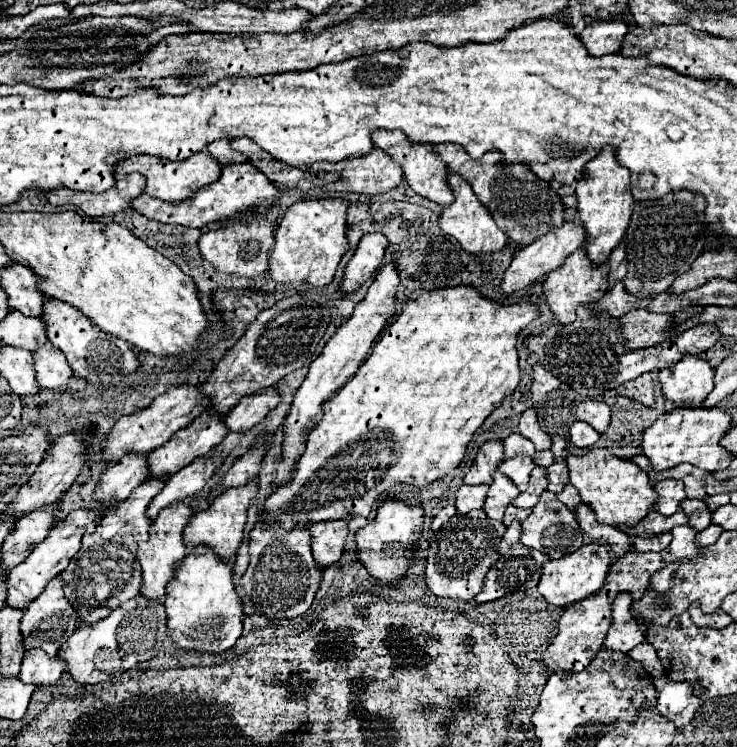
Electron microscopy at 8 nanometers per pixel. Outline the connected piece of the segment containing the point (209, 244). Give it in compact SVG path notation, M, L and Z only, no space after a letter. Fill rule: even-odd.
M252 218L252 222L232 222L228 226L202 234L198 246L202 256L220 272L252 278L268 270L268 250L274 244L272 232L274 232L274 222L264 218Z

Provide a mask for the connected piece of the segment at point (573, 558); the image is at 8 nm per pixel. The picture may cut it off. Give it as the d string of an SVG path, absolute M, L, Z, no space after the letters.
M588 542L582 544L580 550L576 550L570 556L562 556L560 560L548 560L542 566L542 576L538 582L538 592L554 606L570 606L574 602L580 602L592 594L596 594L602 586L604 586L604 578L610 570L610 554L606 550L606 546L596 544L596 542Z

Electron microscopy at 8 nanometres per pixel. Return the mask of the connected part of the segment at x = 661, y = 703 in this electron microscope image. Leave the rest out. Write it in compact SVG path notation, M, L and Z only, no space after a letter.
M656 678L654 686L658 690L658 712L672 720L678 728L694 720L696 710L702 706L692 692L692 686L686 682L672 682L668 678Z

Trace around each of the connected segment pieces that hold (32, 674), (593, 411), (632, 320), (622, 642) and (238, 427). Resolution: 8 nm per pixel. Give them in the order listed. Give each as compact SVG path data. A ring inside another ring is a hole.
M26 650L20 670L20 680L36 686L50 686L54 684L66 668L66 662L62 658L46 658L42 650Z
M580 402L576 408L576 418L588 422L596 432L604 432L610 424L610 406L606 402Z
M632 310L630 314L618 318L622 326L622 342L628 350L638 350L642 346L656 346L664 340L664 330L672 314L652 314L646 310Z
M620 594L614 600L614 610L612 610L612 626L608 630L608 636L604 640L606 650L616 650L616 652L630 652L638 644L642 644L646 638L640 632L638 624L632 622L632 612L630 612L632 598L630 594Z
M270 386L266 390L258 390L258 394L250 394L226 414L226 426L232 432L246 432L252 426L260 424L270 410L274 410L280 404L280 392L276 386Z

